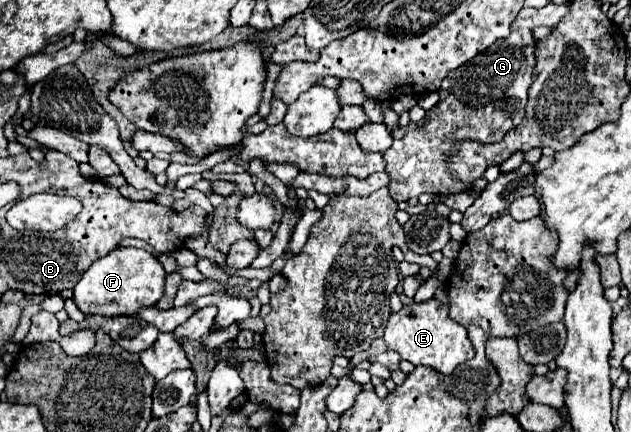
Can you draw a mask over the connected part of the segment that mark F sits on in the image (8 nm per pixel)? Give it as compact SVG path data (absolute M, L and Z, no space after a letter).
M115 248L107 256L95 260L89 270L73 288L73 300L83 314L103 314L103 316L135 316L143 306L155 306L163 296L165 270L161 262L139 248Z

